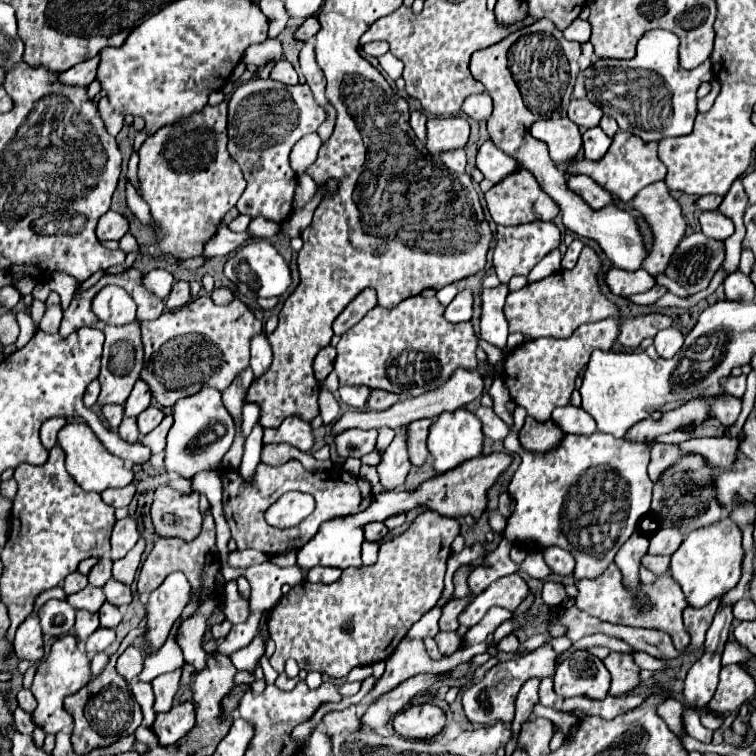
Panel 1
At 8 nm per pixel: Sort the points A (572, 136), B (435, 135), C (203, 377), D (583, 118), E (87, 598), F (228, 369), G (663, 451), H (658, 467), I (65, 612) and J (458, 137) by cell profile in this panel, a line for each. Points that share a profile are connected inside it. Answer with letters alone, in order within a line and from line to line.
A
B J
C F
D
E
G H
I

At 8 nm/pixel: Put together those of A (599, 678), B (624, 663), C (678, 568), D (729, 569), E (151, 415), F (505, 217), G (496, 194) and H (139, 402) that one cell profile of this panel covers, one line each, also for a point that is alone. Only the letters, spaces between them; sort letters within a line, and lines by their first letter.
A
B
C D
E
F G
H

